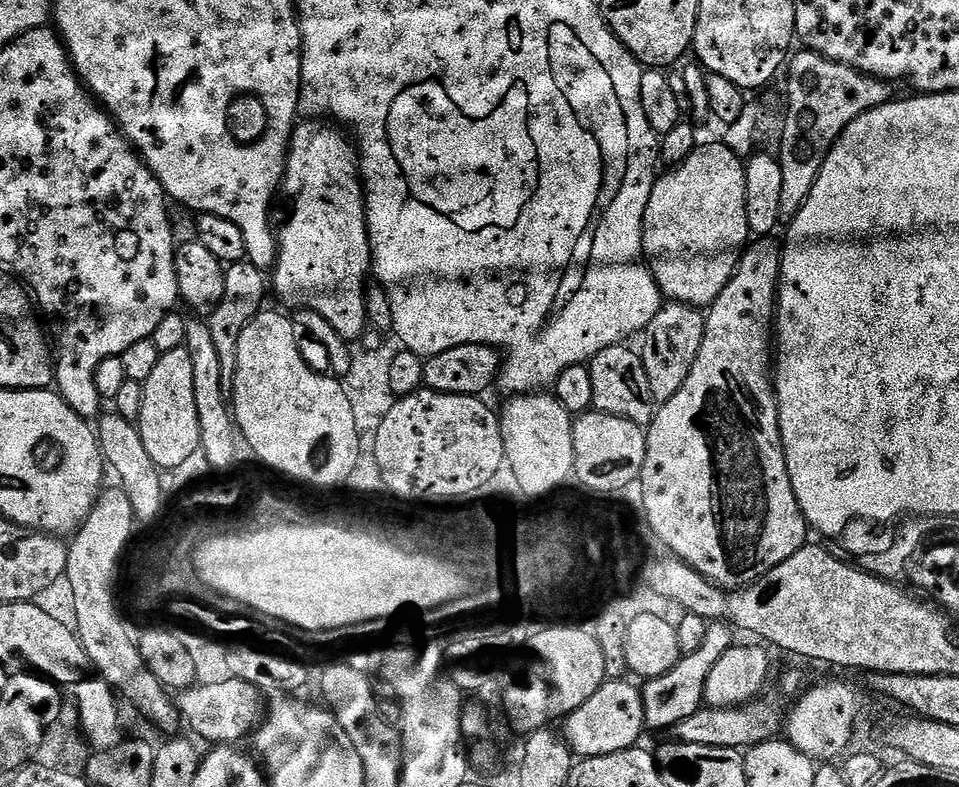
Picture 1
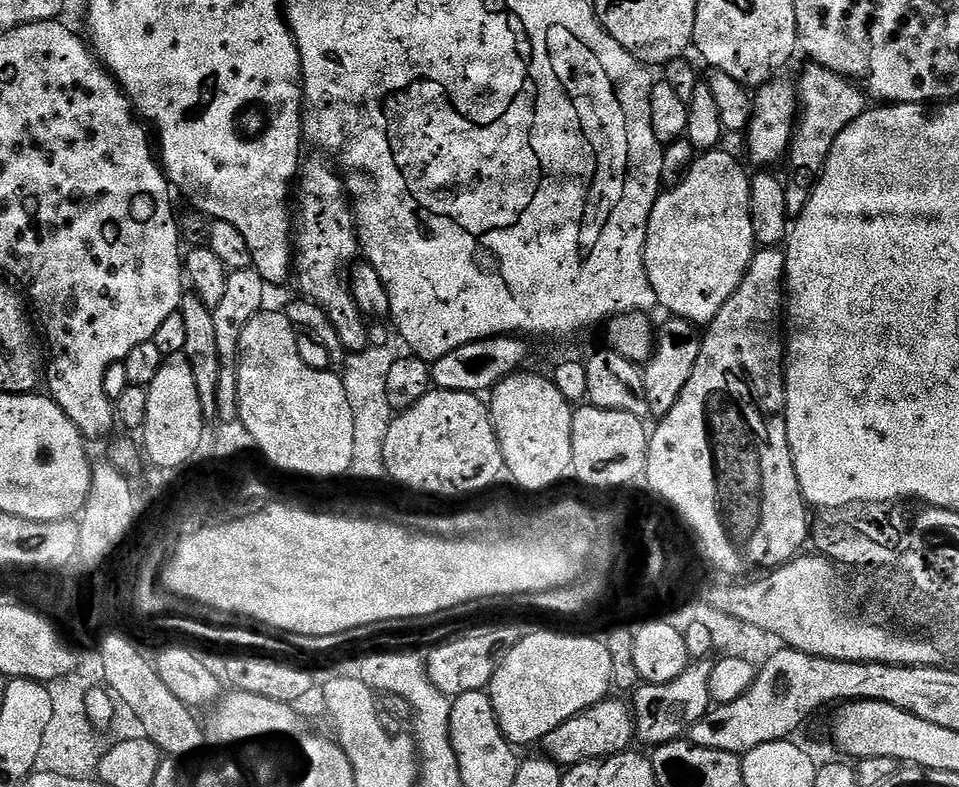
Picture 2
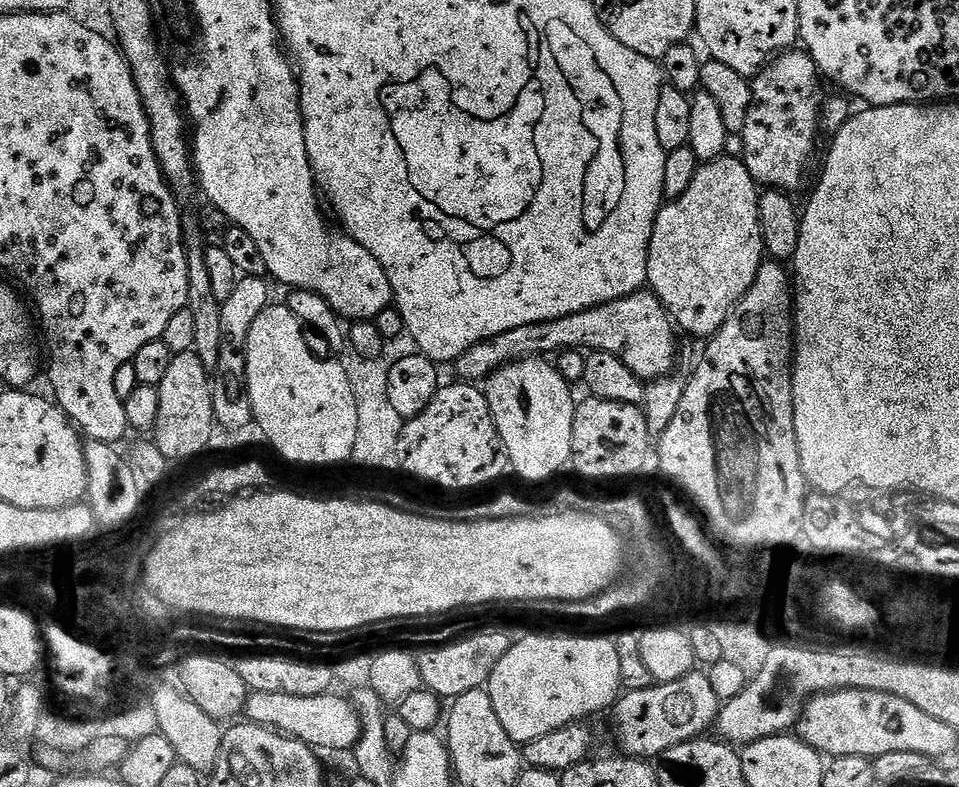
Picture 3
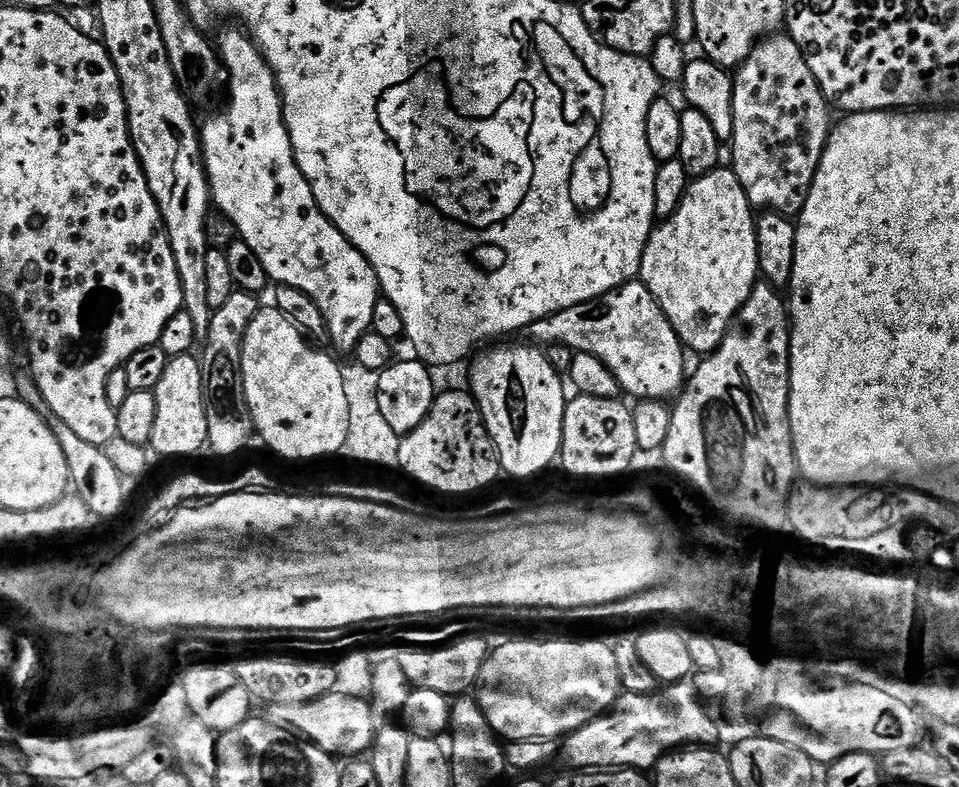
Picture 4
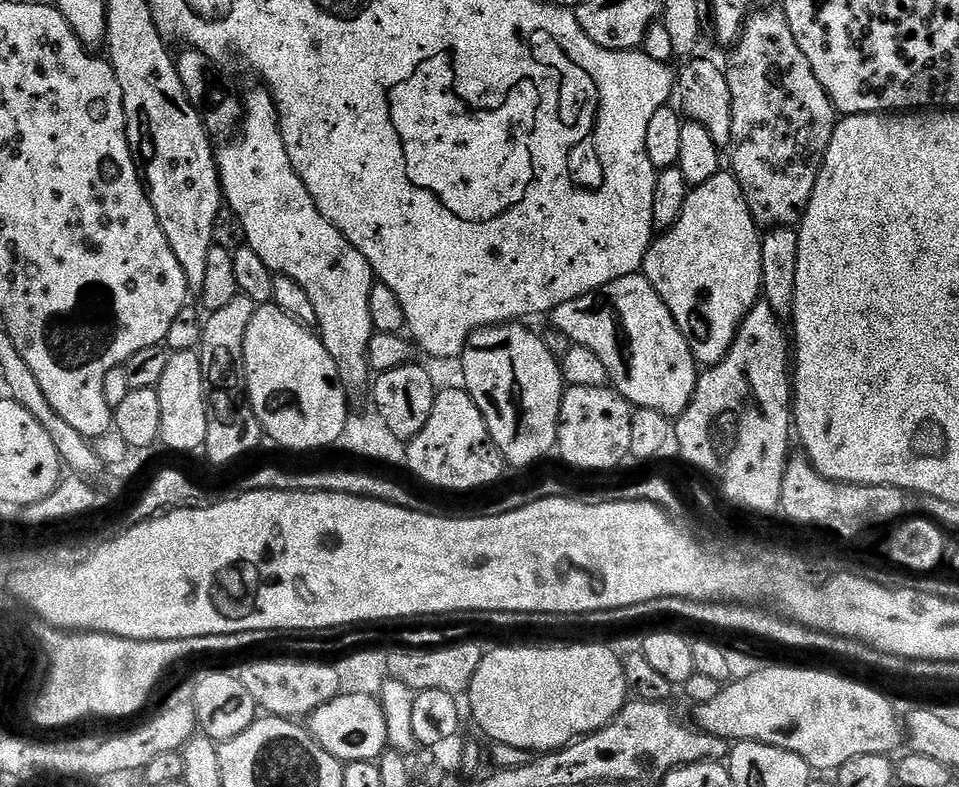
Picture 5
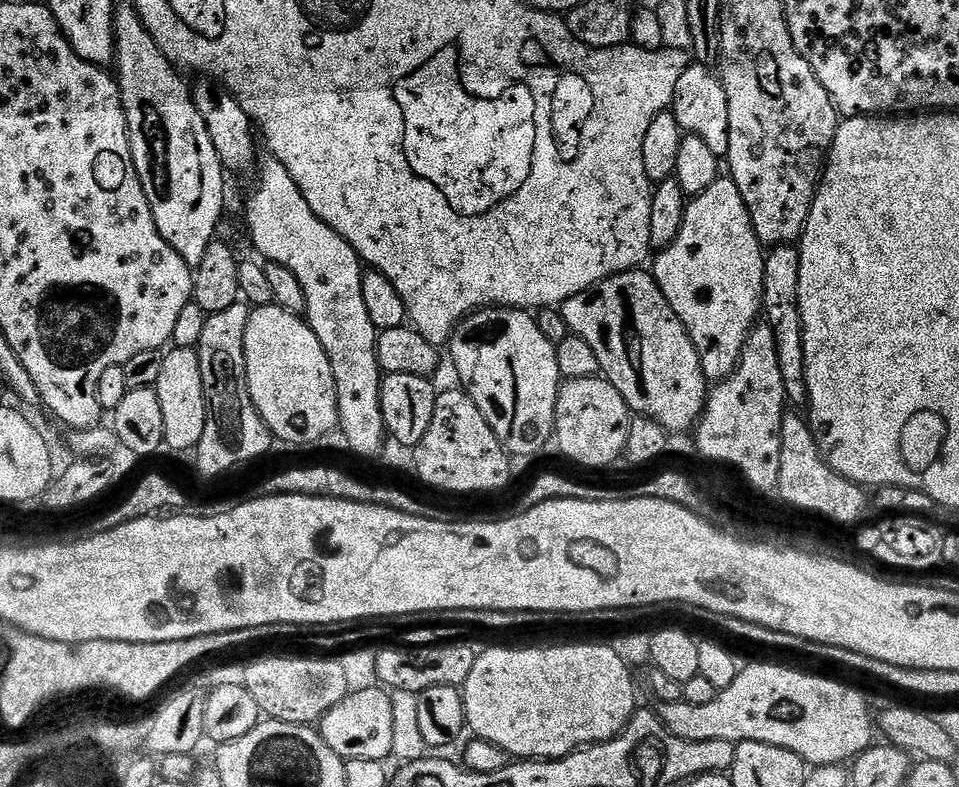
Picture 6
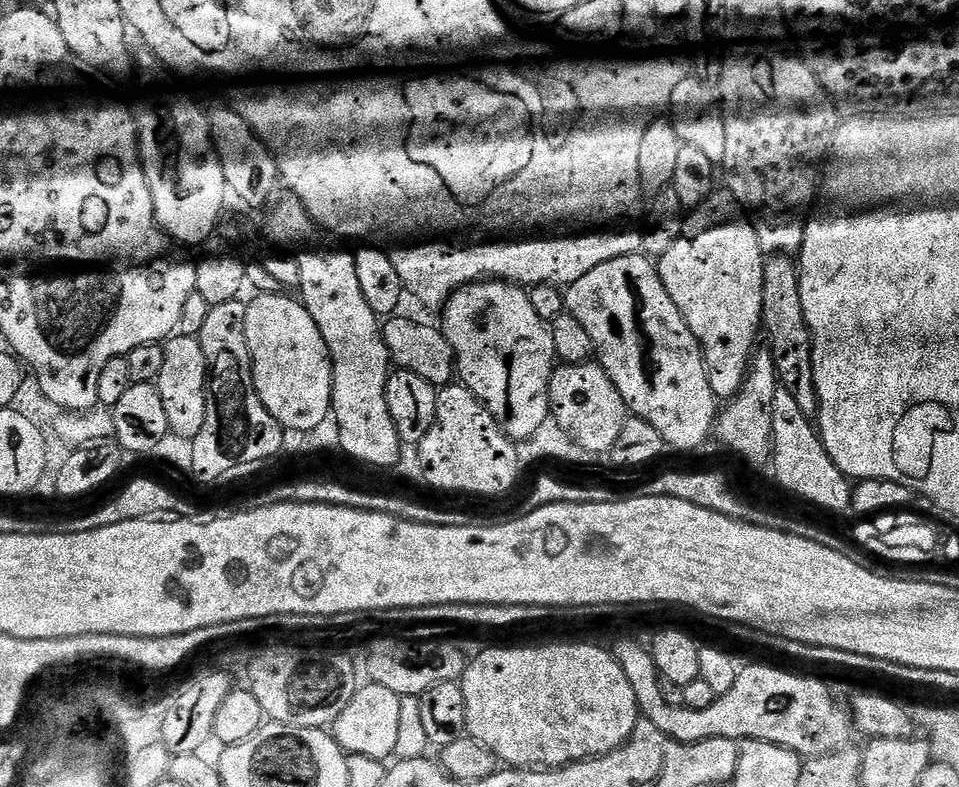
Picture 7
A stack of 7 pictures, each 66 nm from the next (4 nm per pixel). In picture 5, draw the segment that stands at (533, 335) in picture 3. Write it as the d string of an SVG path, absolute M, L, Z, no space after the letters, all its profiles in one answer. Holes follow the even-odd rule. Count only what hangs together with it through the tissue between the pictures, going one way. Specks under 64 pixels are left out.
M632 273L608 283L598 291L571 299L549 313L551 327L566 334L573 344L586 346L598 355L606 367L611 385L636 408L658 410L669 418L678 418L692 401L700 370L685 335L678 330L669 307L643 273Z

